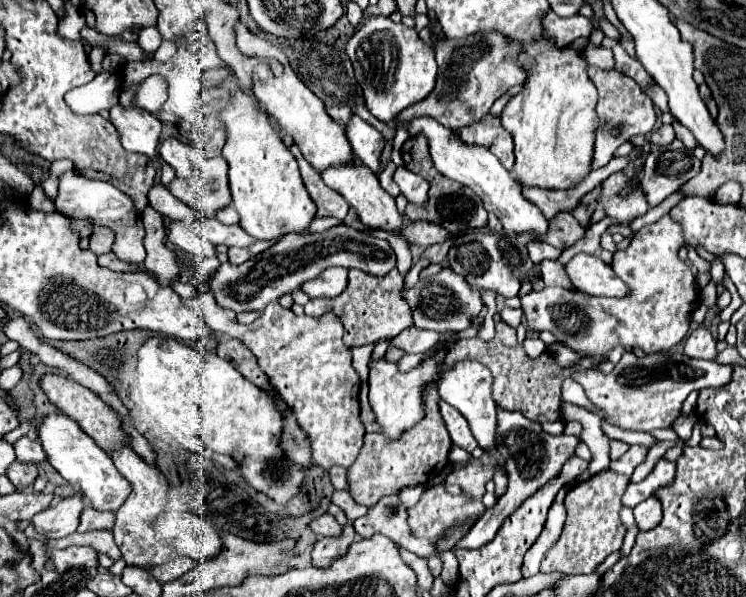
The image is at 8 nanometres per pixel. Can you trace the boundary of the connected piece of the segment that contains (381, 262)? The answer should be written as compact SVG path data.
M339 223L323 233L309 235L285 235L273 243L267 251L241 263L221 263L217 273L199 285L199 293L211 293L223 309L239 311L261 311L267 303L277 301L281 295L291 293L305 281L319 277L329 267L355 267L371 275L387 275L395 267L395 253L385 239L377 239Z

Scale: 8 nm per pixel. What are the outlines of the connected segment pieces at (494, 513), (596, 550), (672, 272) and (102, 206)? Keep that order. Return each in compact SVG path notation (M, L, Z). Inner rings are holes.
M497 411L497 445L499 453L507 459L507 473L509 473L509 487L507 493L499 499L499 503L491 509L485 509L485 513L479 517L479 521L471 527L471 531L457 543L457 547L463 549L477 549L489 543L495 535L505 517L509 517L529 493L535 493L541 489L541 485L547 485L557 473L561 473L565 461L575 455L575 447L581 443L579 437L569 437L569 435L549 435L541 429L537 421L529 421L521 413L511 413L511 411Z
M603 471L589 481L583 481L567 491L565 509L567 521L559 541L545 553L541 561L541 573L583 573L589 575L599 563L603 563L613 551L619 551L625 537L625 525L619 519L621 497L629 477L613 471Z
M663 215L657 223L645 225L637 231L635 239L625 251L617 251L613 257L613 271L629 287L631 295L621 299L589 297L581 291L567 291L559 287L545 287L521 297L521 309L529 329L547 329L559 343L577 351L589 353L595 363L605 361L605 353L621 345L631 349L639 345L645 353L669 351L681 343L689 331L689 315L697 307L697 291L693 287L693 273L689 265L679 259L679 249L687 241L681 237L681 225L669 215Z
M67 171L61 177L59 183L59 197L55 199L55 207L59 213L71 217L71 219L83 219L91 221L93 225L107 225L115 231L115 243L113 243L113 253L127 263L143 265L145 259L145 247L143 247L143 237L145 229L141 223L141 217L133 213L133 201L121 193L117 187L105 183L105 181L91 181L75 171Z

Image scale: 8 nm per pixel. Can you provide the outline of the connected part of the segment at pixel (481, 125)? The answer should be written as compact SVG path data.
M487 113L475 125L477 125L477 145L487 147L503 163L503 167L507 171L511 171L511 167L515 163L513 137L507 133L507 129L503 129L501 119Z

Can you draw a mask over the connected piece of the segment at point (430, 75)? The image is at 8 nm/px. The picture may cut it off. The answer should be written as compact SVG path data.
M367 17L347 43L357 83L363 89L367 109L379 121L393 121L403 109L423 101L437 81L437 61L433 49L415 29L393 23L389 17Z

